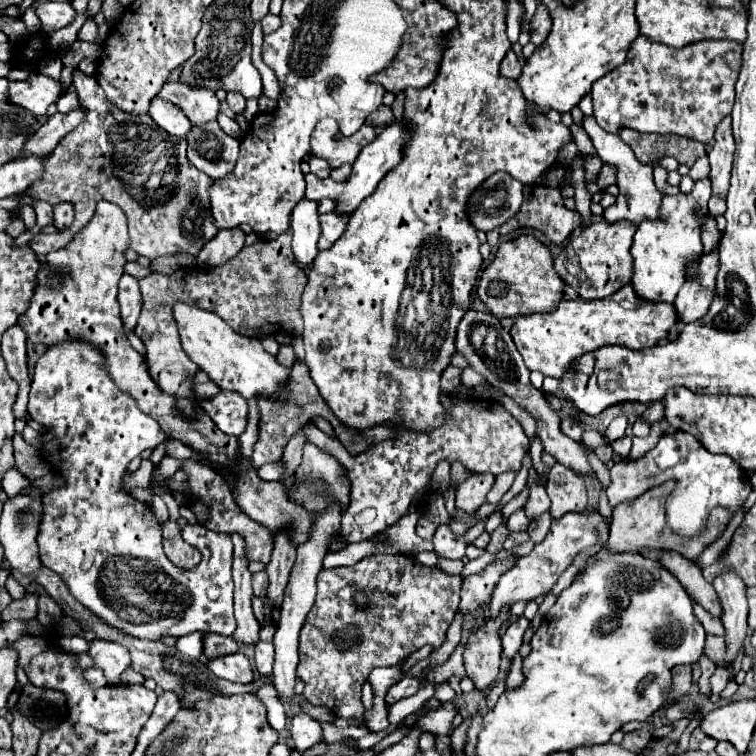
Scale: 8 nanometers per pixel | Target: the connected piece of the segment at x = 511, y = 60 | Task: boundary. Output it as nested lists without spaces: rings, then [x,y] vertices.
[[[510,49],[508,53],[506,53],[506,57],[502,59],[502,65],[500,65],[500,73],[504,75],[504,77],[510,77],[510,79],[518,79],[518,75],[520,75],[520,63],[518,63],[518,57],[516,57],[516,53]]]

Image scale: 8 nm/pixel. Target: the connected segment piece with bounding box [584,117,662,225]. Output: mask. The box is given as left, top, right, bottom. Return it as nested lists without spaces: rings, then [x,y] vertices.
[[[584,117],[584,129],[586,133],[590,135],[596,151],[598,151],[598,157],[604,161],[604,163],[610,163],[618,169],[618,189],[620,189],[620,195],[616,199],[616,203],[612,207],[608,207],[604,211],[604,219],[608,223],[616,223],[616,221],[630,221],[634,225],[646,221],[646,219],[658,219],[660,215],[660,201],[662,201],[662,193],[656,189],[654,185],[654,179],[652,179],[652,167],[650,165],[642,165],[634,153],[630,151],[630,147],[618,137],[618,135],[612,135],[612,133],[606,133],[594,117]]]

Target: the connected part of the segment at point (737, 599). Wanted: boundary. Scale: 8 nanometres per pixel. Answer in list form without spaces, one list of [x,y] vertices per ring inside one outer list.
[[[724,571],[714,579],[714,589],[722,603],[722,625],[724,625],[724,641],[726,641],[726,659],[724,667],[732,665],[738,657],[740,649],[744,647],[746,639],[746,617],[748,617],[748,603],[746,603],[746,585],[742,579],[732,573]]]

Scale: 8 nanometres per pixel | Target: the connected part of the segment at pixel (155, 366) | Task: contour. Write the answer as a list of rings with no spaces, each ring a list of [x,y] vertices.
[[[286,233],[270,241],[256,241],[254,245],[244,247],[234,259],[214,269],[178,269],[172,275],[150,273],[148,277],[138,279],[142,291],[142,311],[134,331],[146,347],[146,363],[152,379],[164,393],[178,397],[178,409],[182,415],[194,415],[196,397],[192,393],[192,377],[198,367],[182,351],[176,321],[172,317],[172,305],[180,301],[212,311],[234,331],[246,337],[262,339],[282,329],[292,335],[300,333],[300,295],[308,279],[306,271],[294,263],[290,241],[292,237]]]

